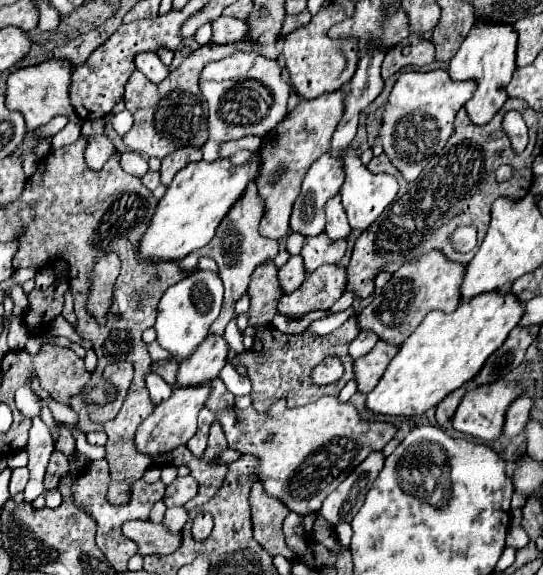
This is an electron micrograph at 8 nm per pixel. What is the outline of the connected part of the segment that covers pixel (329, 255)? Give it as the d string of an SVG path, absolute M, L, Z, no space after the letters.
M325 233L317 235L315 239L305 239L301 255L303 255L303 265L305 265L305 273L313 273L315 269L319 269L325 263L339 263L341 257L345 255L347 249L347 241L339 241L339 243L331 243L331 239L327 239Z

